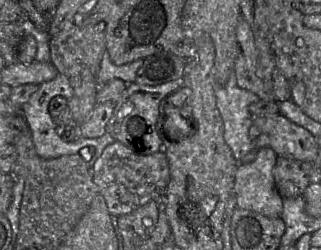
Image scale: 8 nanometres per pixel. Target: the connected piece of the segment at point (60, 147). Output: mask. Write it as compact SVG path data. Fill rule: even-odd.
M58 73L57 76L47 82L39 85L39 88L33 93L29 100L24 103L20 109L20 113L25 118L28 129L30 131L35 150L37 154L43 159L53 159L64 155L79 154L81 156L80 149L87 145L87 138L79 137L74 141L67 141L59 134L59 129L54 122L54 118L49 111L49 103L52 98L56 96L62 96L69 100L73 95L72 86L68 78Z

